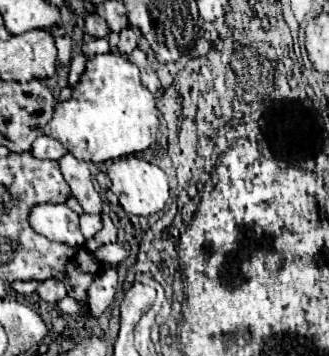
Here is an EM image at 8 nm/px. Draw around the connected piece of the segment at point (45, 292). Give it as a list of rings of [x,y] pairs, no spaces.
[[[55,278],[41,282],[39,288],[37,288],[37,294],[39,294],[41,300],[45,300],[45,302],[49,302],[49,304],[55,304],[55,302],[59,302],[61,298],[67,296],[63,282],[59,282],[59,280],[55,280]]]

